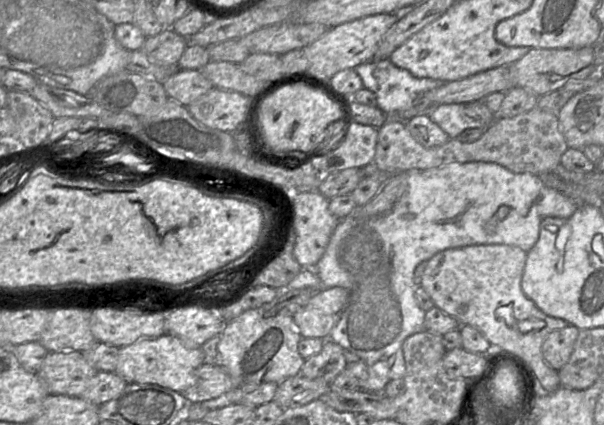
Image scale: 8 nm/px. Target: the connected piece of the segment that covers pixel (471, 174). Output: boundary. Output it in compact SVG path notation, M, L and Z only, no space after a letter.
M470 162L470 163L452 163L438 168L427 170L411 170L409 176L409 186L402 197L396 202L392 211L383 217L378 218L353 218L340 219L339 224L331 235L326 250L314 267L315 273L321 280L323 288L341 287L348 291L348 301L344 306L337 324L332 328L329 338L345 350L353 352L366 363L369 370L369 378L364 384L363 391L384 393L386 397L394 398L405 391L404 377L406 366L403 356L402 344L409 336L425 330L424 319L425 312L421 309L415 298L416 285L414 283L414 271L418 264L428 261L431 257L440 251L446 249L460 248L470 245L490 245L504 244L517 246L523 251L528 252L536 244L540 233L540 223L546 217L558 217L567 219L571 217L578 209L579 204L570 196L545 184L540 176L531 173L514 173L504 166L493 162Z

